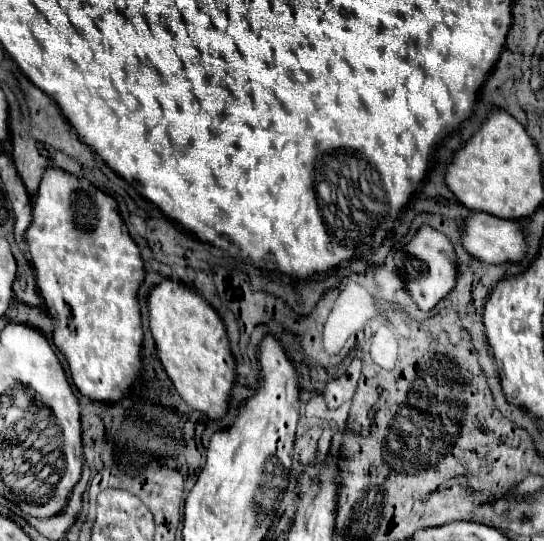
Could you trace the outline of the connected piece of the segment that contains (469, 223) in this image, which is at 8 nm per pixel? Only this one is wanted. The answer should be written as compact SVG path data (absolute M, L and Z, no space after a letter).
M470 212L466 216L460 240L462 240L462 246L466 248L466 252L470 252L470 256L478 258L484 264L500 264L500 262L508 262L508 260L518 262L518 260L522 260L522 256L526 252L522 228L518 226L518 222L502 220L498 216L486 214L486 212Z

